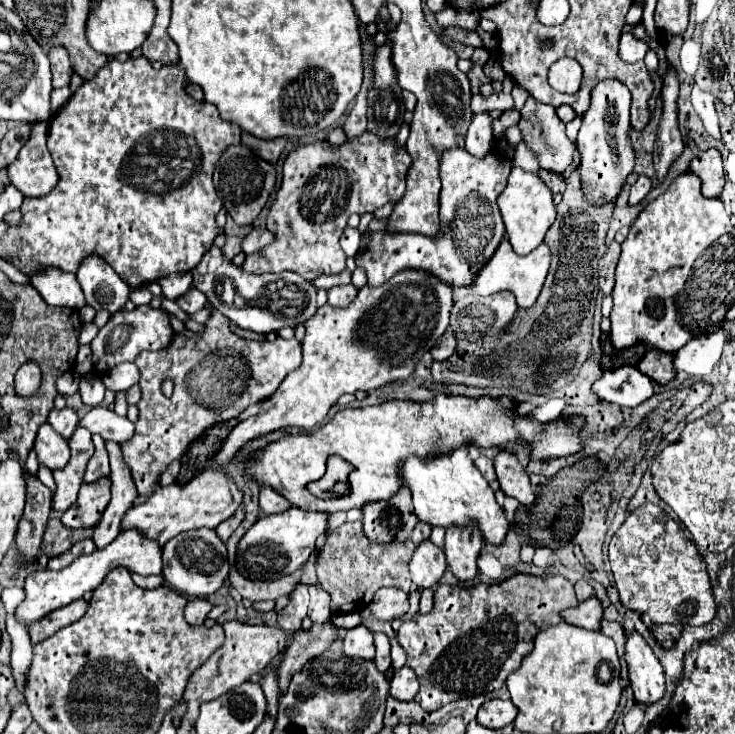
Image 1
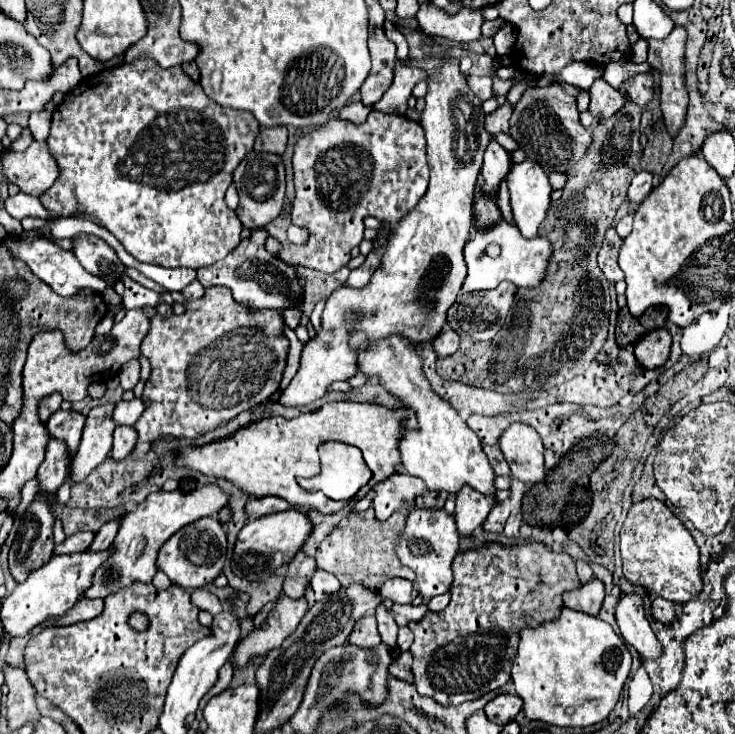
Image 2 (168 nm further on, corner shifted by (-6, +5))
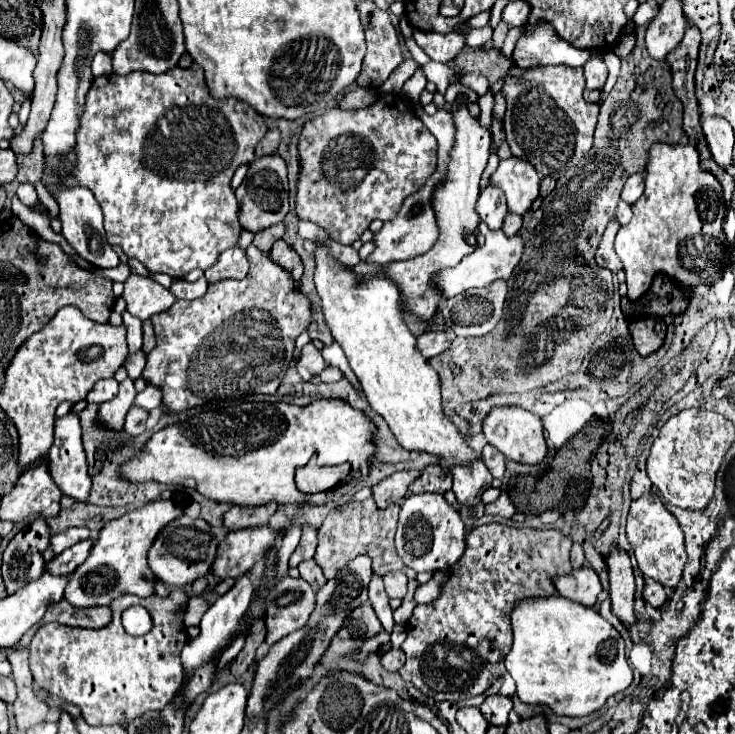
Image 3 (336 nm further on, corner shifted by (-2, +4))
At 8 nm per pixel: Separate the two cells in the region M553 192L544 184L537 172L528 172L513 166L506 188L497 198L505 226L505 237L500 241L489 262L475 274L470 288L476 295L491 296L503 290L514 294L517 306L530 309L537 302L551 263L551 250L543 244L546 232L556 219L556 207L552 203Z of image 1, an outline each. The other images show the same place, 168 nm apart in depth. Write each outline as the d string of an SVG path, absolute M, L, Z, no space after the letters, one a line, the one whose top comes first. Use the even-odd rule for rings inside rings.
M513 166L508 175L506 188L497 198L498 207L505 226L505 237L516 254L526 256L543 244L546 232L556 219L556 207L552 203L553 192L544 184L537 172L528 172Z
M507 237L500 241L498 249L494 251L489 262L482 266L475 274L470 288L476 295L491 296L503 290L509 290L514 294L517 306L523 309L530 309L537 302L538 295L542 291L548 269L551 263L551 250L547 244L539 244L535 250L526 256L520 256L514 252Z

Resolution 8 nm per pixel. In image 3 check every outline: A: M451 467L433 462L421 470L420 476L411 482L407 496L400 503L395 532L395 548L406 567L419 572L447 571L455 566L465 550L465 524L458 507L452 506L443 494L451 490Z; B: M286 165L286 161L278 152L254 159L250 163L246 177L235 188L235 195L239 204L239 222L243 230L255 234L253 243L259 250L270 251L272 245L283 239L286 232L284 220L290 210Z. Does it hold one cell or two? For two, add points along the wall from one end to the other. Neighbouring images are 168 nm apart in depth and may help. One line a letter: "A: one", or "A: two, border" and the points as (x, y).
A: two, border (407, 495), (420, 492), (436, 492), (442, 495)
B: two, border (283, 221), (269, 225), (255, 234)

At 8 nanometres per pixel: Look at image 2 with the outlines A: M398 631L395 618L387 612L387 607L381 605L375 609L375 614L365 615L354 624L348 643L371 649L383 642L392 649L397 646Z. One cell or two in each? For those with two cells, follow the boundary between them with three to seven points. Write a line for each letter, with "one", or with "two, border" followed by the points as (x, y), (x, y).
A: two, border (375, 614), (376, 628), (381, 641)

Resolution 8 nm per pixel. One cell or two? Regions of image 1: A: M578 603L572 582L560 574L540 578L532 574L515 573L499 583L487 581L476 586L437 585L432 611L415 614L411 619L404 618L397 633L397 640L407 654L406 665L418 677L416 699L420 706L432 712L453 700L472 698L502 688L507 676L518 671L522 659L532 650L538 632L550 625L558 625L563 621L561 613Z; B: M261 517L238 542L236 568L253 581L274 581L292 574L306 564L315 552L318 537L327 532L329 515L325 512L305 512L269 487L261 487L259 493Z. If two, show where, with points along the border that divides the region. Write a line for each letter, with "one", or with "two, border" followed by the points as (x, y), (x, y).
A: one
B: two, border (291, 507), (278, 513), (262, 516)

